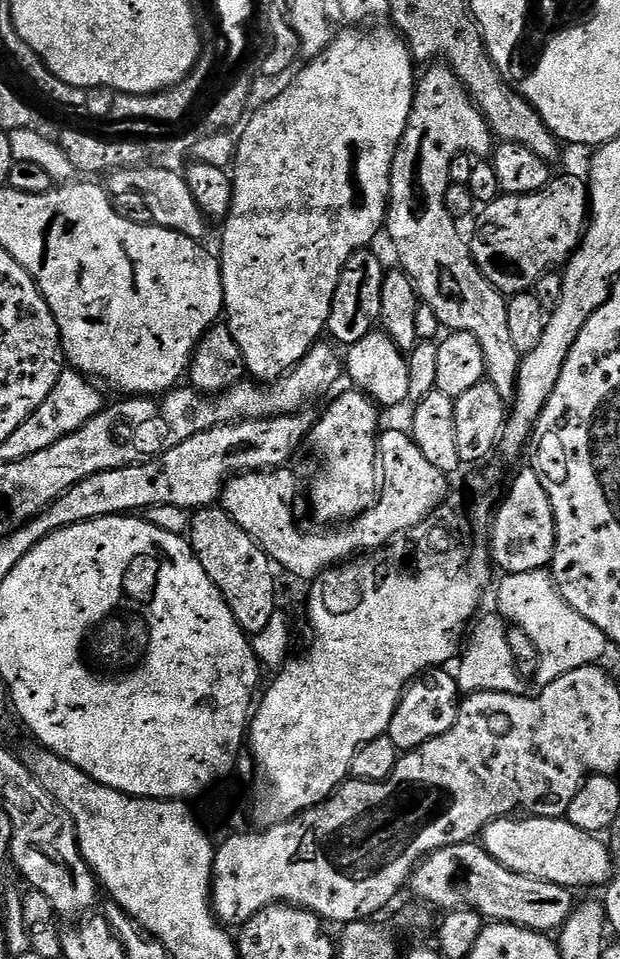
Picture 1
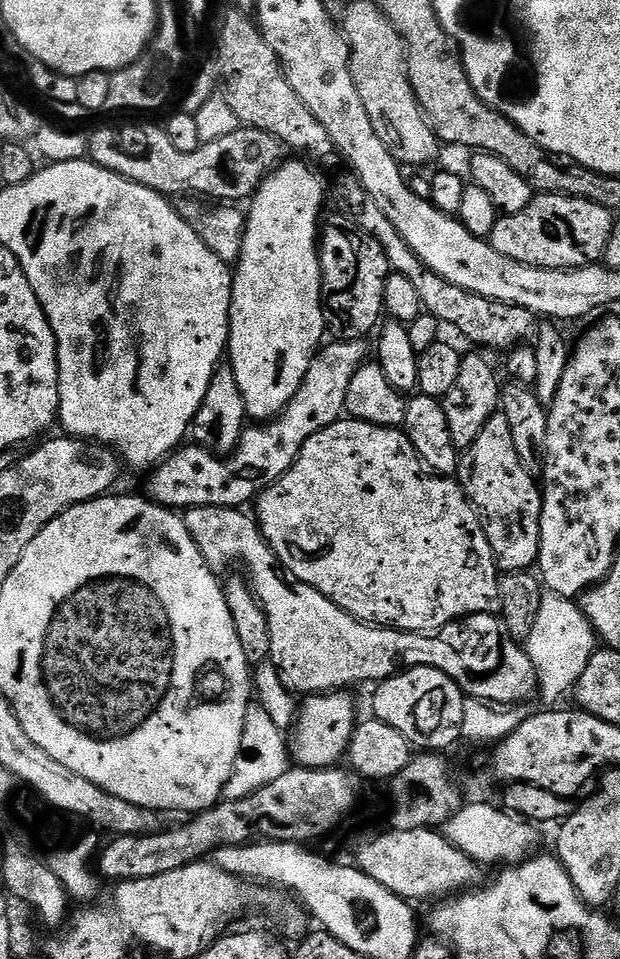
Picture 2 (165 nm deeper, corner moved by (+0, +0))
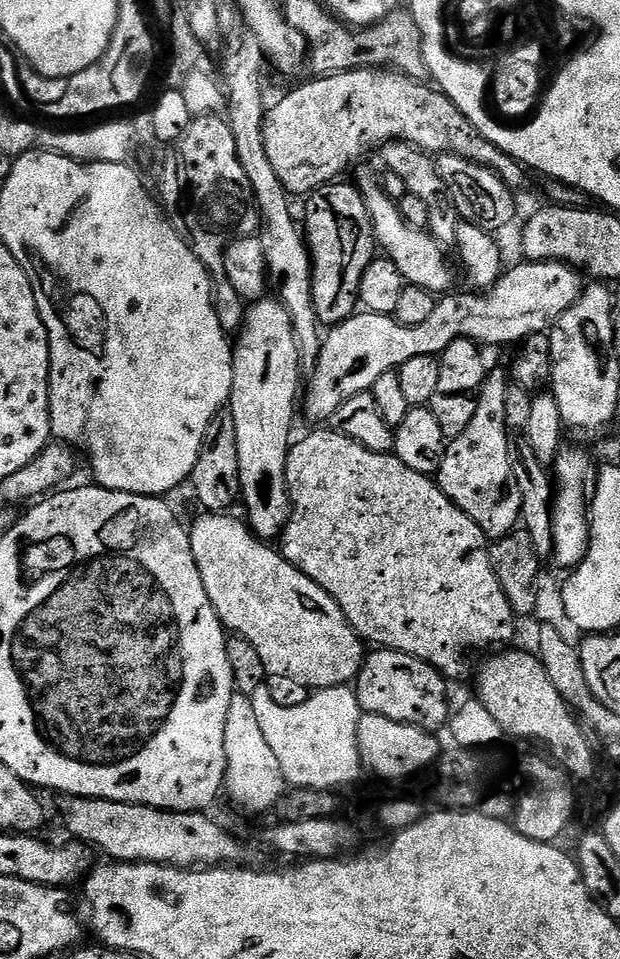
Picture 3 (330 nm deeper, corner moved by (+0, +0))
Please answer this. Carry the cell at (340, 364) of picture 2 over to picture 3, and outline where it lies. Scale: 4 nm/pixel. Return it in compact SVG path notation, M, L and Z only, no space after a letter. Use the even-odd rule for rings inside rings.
M560 260L519 263L504 270L492 288L479 294L467 290L461 296L441 295L434 314L430 314L426 322L418 322L418 326L408 328L392 316L360 310L336 327L329 327L312 370L312 385L302 396L302 416L312 426L323 425L331 421L338 406L358 394L371 392L382 374L399 370L410 358L439 357L455 340L474 340L481 346L515 345L539 332L551 333L558 318L562 318L580 296L581 273Z

